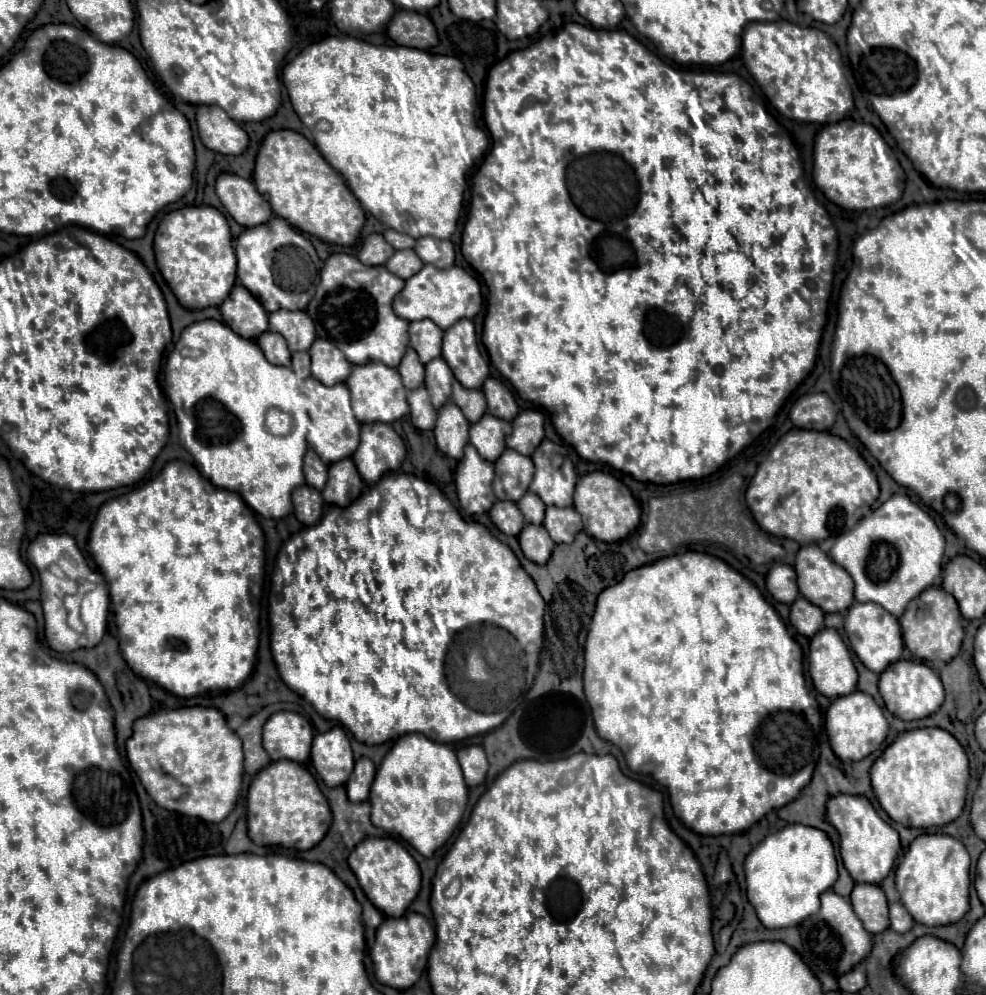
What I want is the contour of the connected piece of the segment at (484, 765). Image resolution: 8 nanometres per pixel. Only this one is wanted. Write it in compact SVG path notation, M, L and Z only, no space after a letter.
M468 745L458 749L458 763L464 771L464 779L468 787L474 787L484 781L488 771L488 759L480 745Z

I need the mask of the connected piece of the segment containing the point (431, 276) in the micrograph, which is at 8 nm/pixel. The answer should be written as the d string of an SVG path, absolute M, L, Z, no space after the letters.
M424 265L416 275L406 279L404 289L394 299L394 311L406 321L432 319L438 327L448 329L456 319L472 319L482 307L480 283L468 275L462 267L438 269L434 265Z

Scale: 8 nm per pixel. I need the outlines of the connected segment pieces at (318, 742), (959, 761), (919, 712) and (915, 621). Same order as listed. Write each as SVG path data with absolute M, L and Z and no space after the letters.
M334 727L316 735L312 741L310 759L316 773L328 787L344 785L354 767L354 755L344 729Z
M940 727L900 733L870 769L872 789L892 821L906 827L942 827L964 807L968 785L968 757L954 735Z
M900 659L900 661L888 665L880 673L878 687L880 687L880 695L884 699L886 709L904 721L924 719L924 717L932 715L944 701L944 687L942 687L940 677L928 665L918 663L918 661Z
M928 587L916 599L912 599L900 617L900 627L906 649L914 659L920 661L950 661L958 655L964 639L962 617L956 607L956 599L952 599L952 595L940 587Z

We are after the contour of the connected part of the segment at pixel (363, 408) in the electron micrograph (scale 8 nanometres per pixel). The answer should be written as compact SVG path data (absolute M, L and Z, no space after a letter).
M370 361L366 365L356 365L346 379L346 385L352 395L352 409L360 423L372 423L372 419L380 419L382 423L392 423L408 413L406 389L400 383L400 373L380 361Z

